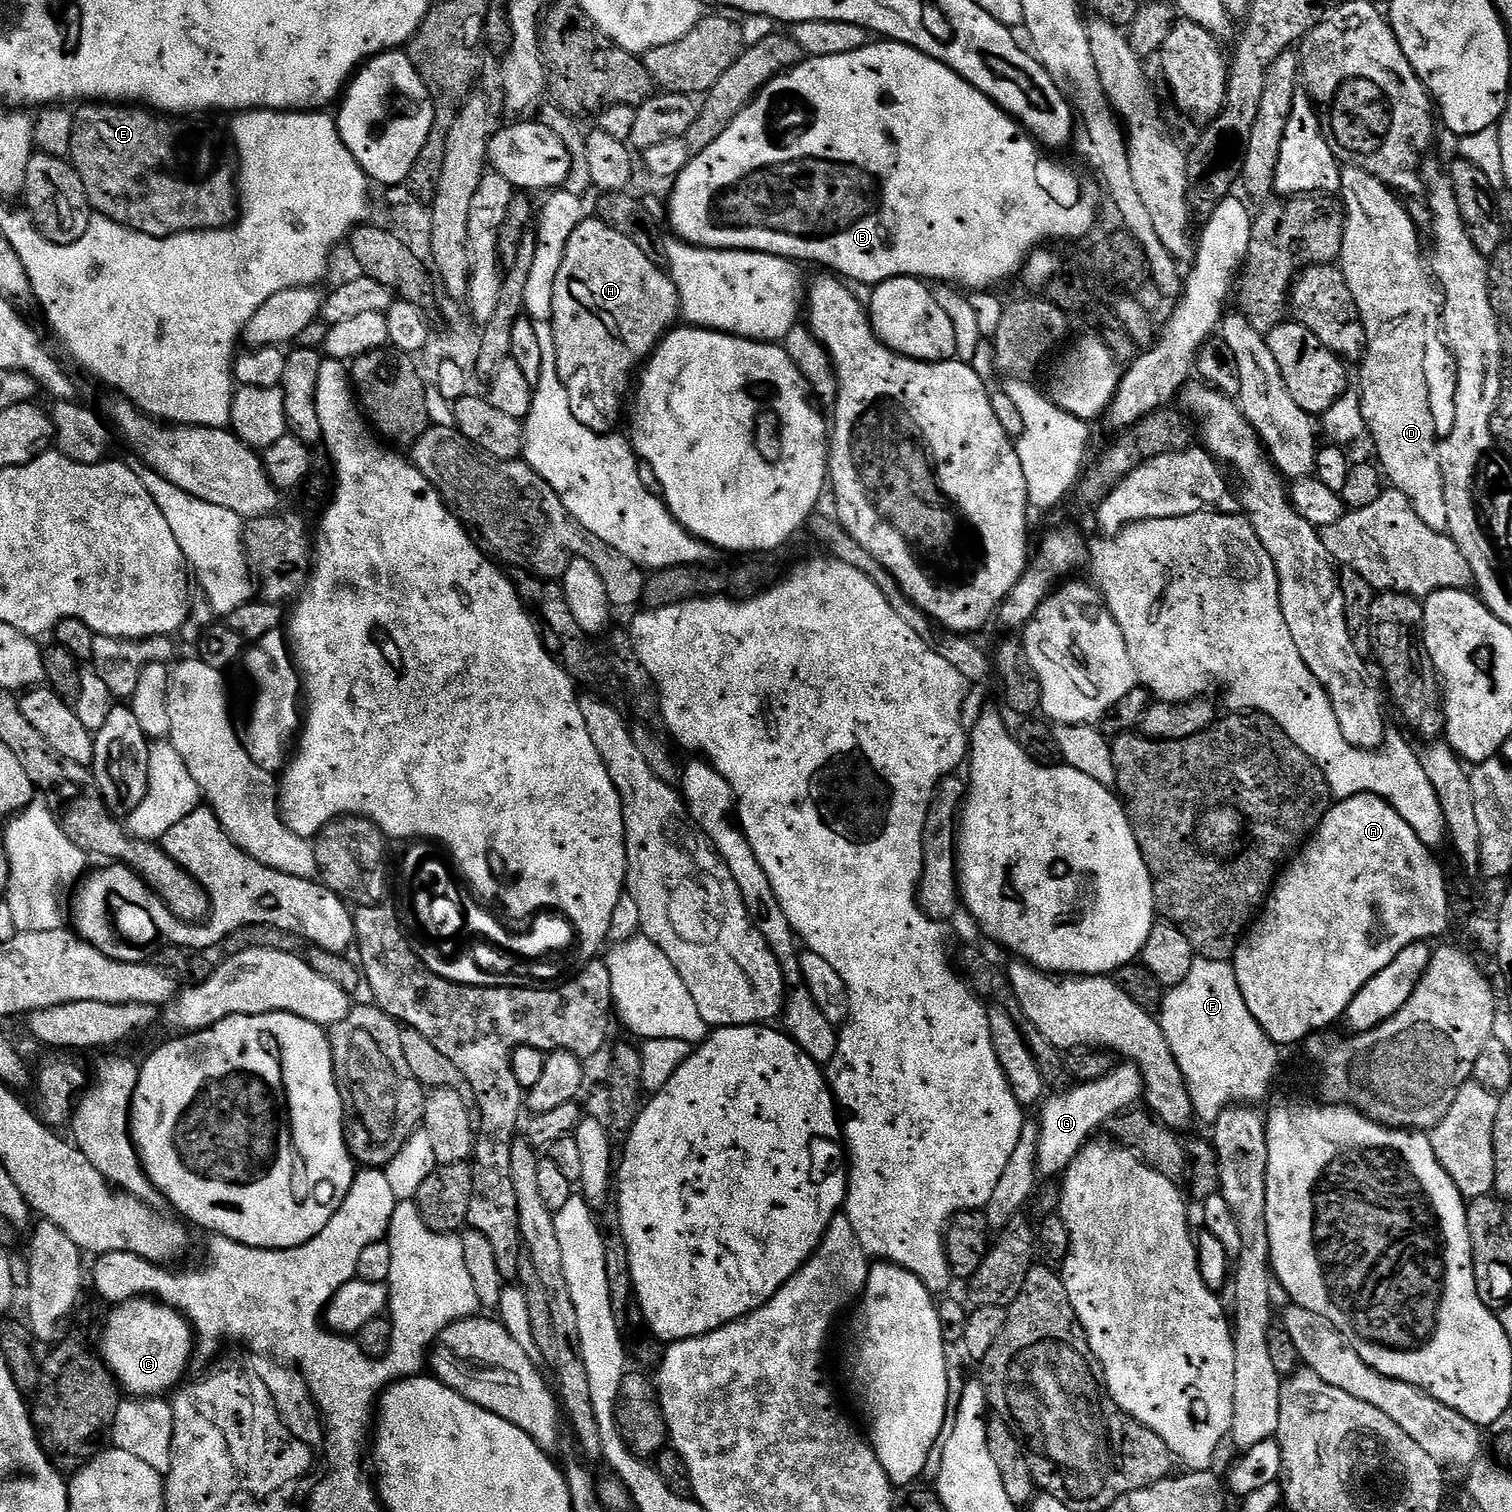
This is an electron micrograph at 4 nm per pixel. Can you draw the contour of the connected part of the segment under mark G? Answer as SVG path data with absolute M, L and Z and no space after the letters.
M1127 1062L1121 1063L1110 1074L1094 1082L1077 1083L1072 1087L1059 1094L1049 1095L1039 1109L1040 1137L1036 1151L1036 1171L1041 1177L1056 1178L1064 1173L1072 1165L1072 1159L1078 1155L1080 1149L1105 1127L1108 1120L1128 1112L1136 1104L1135 1100L1139 1101L1144 1094L1144 1080L1140 1077L1140 1072Z

